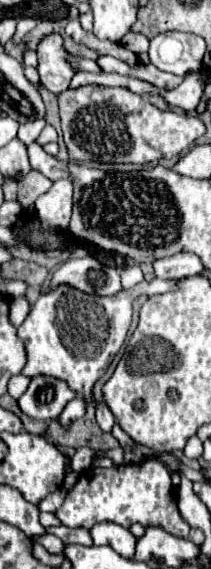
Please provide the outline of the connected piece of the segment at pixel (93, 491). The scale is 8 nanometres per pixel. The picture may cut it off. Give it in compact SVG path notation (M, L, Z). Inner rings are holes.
M154 460L84 470L64 504L56 510L56 516L68 528L92 528L96 522L116 522L130 528L134 522L140 522L142 526L162 526L166 532L180 538L188 538L190 532L190 524L178 510L170 470Z

